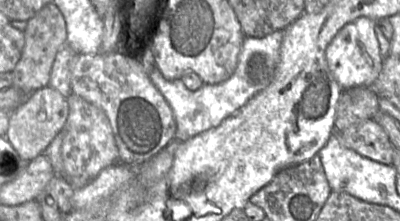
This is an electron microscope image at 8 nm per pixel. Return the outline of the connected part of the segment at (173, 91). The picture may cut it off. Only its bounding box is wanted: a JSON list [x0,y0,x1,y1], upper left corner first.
[149,37,280,142]

